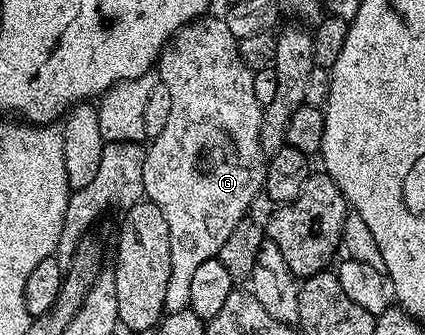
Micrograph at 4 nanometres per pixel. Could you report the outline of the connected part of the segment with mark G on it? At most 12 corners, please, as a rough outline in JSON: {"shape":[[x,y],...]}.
{"shape":[[223,16],[158,58],[170,119],[145,198],[170,227],[165,313],[264,188],[264,110]]}

